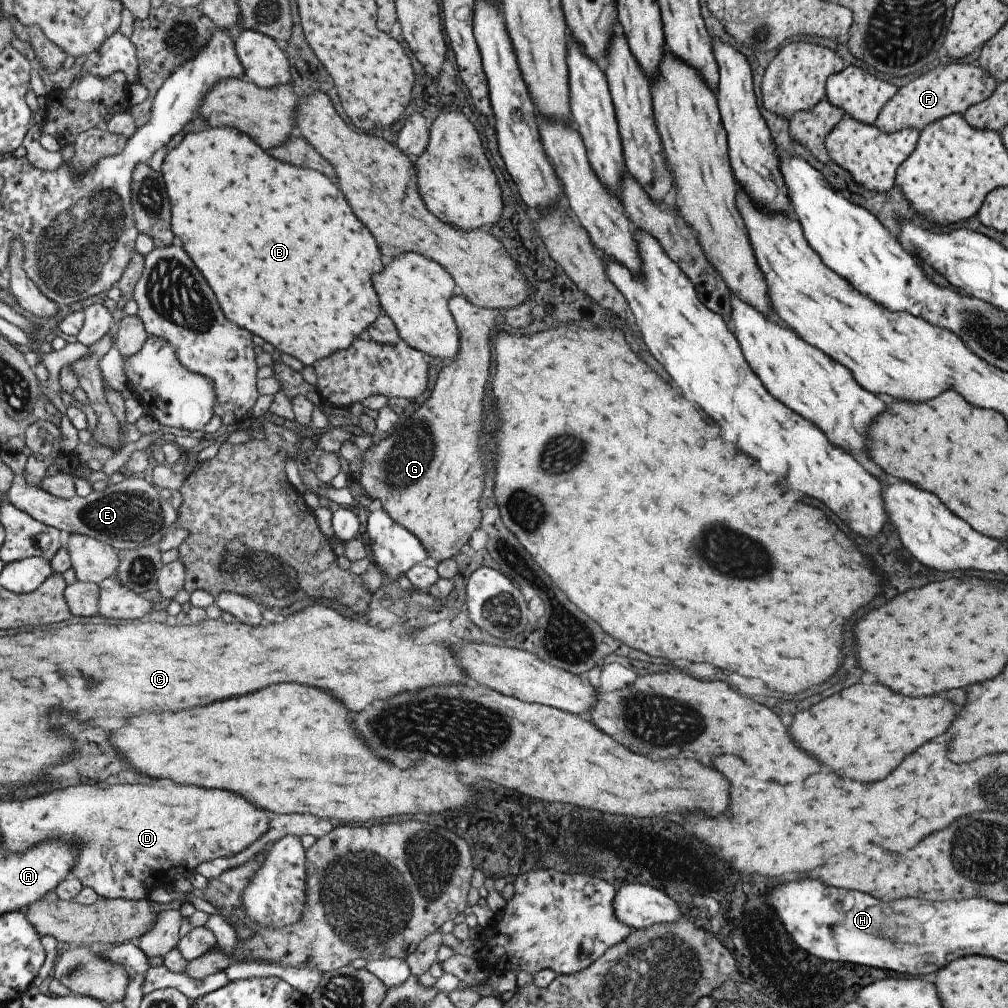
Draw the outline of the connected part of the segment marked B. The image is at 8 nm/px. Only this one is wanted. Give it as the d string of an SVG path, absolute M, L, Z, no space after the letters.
M209 127L207 130L187 133L177 146L166 153L159 171L170 202L171 232L176 241L177 238L181 240L179 244L189 254L189 258L213 291L227 320L249 331L251 335L256 334L263 338L264 342L269 342L273 348L291 355L304 366L312 365L316 360L321 360L332 352L346 349L360 332L377 320L381 308L372 288L371 274L379 272L382 265L379 261L378 246L375 246L376 240L373 240L369 230L353 216L351 208L343 200L337 186L331 184L326 176L316 170L285 164L267 156L259 146L255 146L247 138L245 133L241 134L233 127Z

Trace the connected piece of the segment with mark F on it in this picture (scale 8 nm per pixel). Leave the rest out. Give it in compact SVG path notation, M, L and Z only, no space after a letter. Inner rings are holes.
M958 61L945 66L938 65L905 86L896 89L895 94L883 105L874 125L884 133L901 129L917 129L919 132L928 124L950 114L962 115L967 108L991 96L996 80L981 67Z

